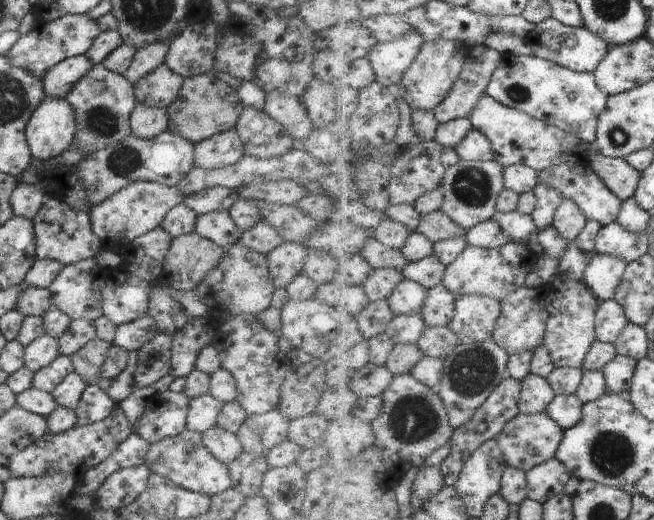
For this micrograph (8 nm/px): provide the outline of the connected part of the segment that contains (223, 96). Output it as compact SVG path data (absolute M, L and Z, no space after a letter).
M213 73L199 74L183 80L176 100L165 108L168 116L168 131L182 136L195 145L222 131L236 128L244 104L234 87L217 78Z

